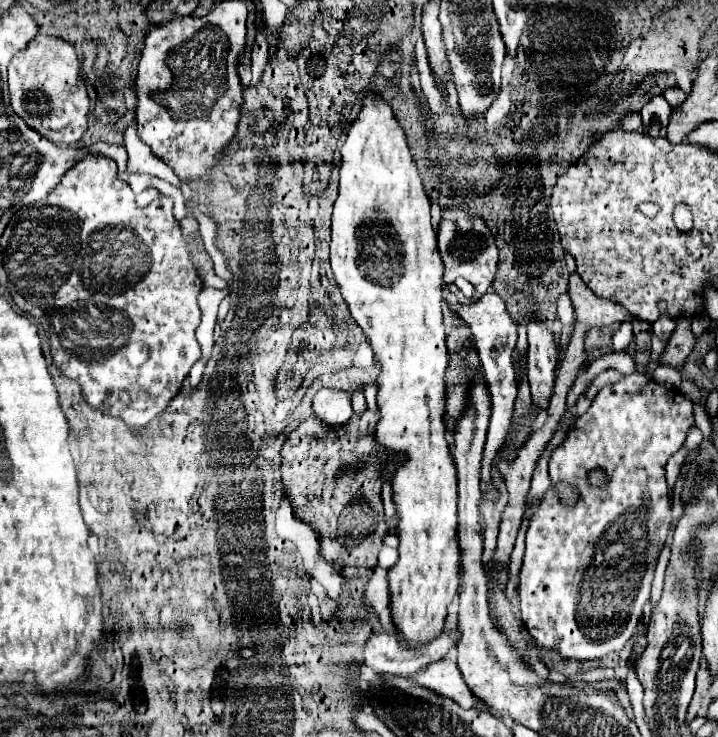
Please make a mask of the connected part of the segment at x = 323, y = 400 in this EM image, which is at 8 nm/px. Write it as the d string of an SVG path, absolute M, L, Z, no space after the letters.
M320 390L316 392L312 400L312 412L318 420L324 420L324 424L340 426L350 420L352 404L350 404L350 394L340 392L340 390Z

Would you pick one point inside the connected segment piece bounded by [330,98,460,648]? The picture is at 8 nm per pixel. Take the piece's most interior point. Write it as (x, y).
(383, 252)

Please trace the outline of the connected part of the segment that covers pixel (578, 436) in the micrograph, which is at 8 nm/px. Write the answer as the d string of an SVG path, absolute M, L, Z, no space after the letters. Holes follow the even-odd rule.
M632 374L632 376L622 376L618 382L608 384L604 388L600 388L600 392L596 394L590 410L576 418L574 424L570 426L562 446L558 446L552 456L550 456L550 480L552 484L556 482L568 482L574 484L580 490L580 500L574 508L566 508L560 504L558 500L558 492L554 488L548 488L548 492L544 494L544 498L540 500L540 506L536 510L536 514L532 516L530 522L530 530L526 534L526 554L524 554L524 562L522 562L522 570L520 570L520 586L518 586L518 596L520 596L520 612L522 612L522 622L526 626L526 630L530 632L532 638L536 638L536 644L558 652L560 656L568 658L568 660L592 660L592 658L602 658L606 654L618 652L626 646L626 642L634 636L636 626L638 626L638 618L642 616L644 604L650 598L650 584L654 578L654 568L658 562L658 554L664 546L666 534L668 534L668 526L670 526L670 500L668 500L668 484L664 480L664 466L668 462L668 458L672 454L676 454L686 440L688 430L694 426L694 414L692 414L692 404L690 400L686 400L680 392L674 392L654 380L646 380L644 374ZM594 468L602 468L610 482L598 490L598 486L592 486L588 482L588 472L592 472Z

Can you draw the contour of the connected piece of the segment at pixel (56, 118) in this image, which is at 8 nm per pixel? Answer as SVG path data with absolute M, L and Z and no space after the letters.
M38 34L28 50L18 52L8 64L10 104L14 112L36 132L60 146L74 146L86 132L88 94L74 48L62 38Z

